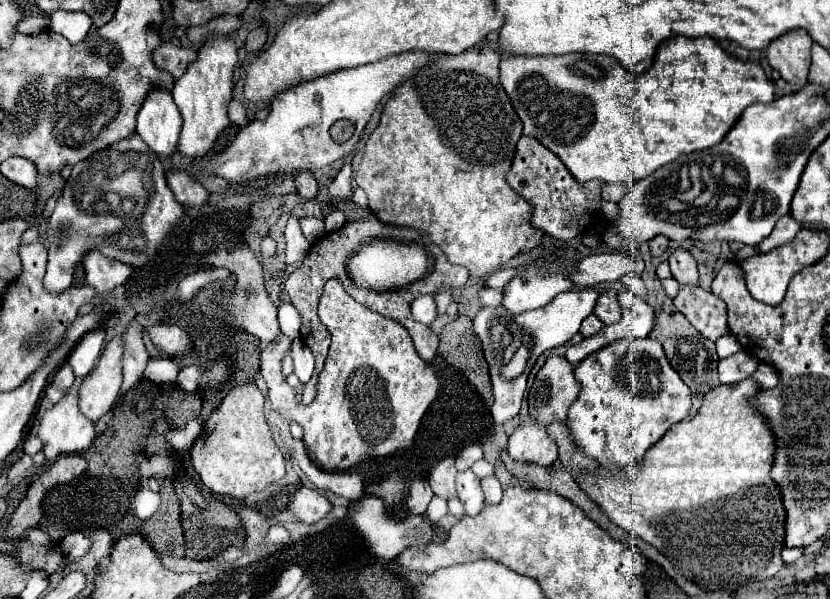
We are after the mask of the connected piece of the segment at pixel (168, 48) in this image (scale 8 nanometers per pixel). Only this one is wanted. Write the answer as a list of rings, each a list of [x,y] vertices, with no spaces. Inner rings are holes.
[[[169,42],[161,44],[157,50],[155,50],[155,64],[167,72],[173,74],[173,78],[181,78],[187,70],[187,66],[197,58],[197,52],[191,50],[191,48],[181,48],[181,46],[173,46]]]

